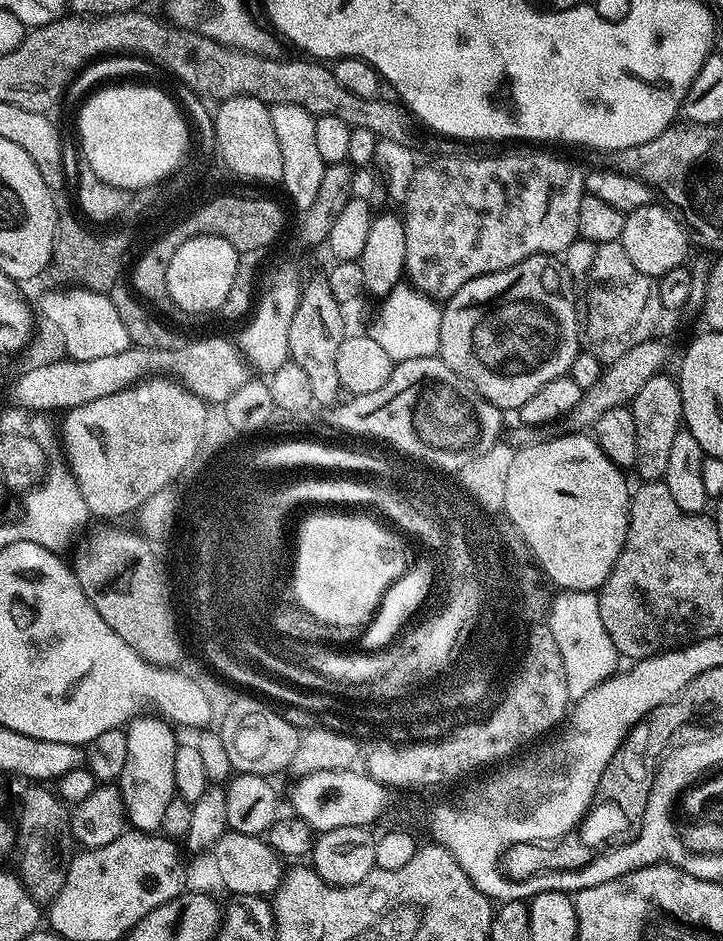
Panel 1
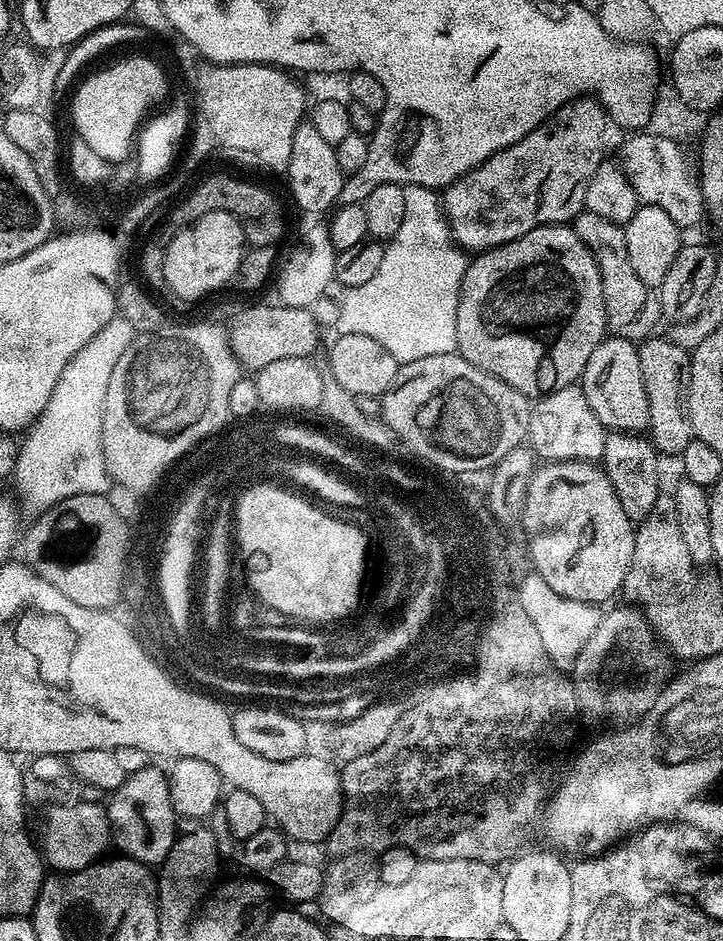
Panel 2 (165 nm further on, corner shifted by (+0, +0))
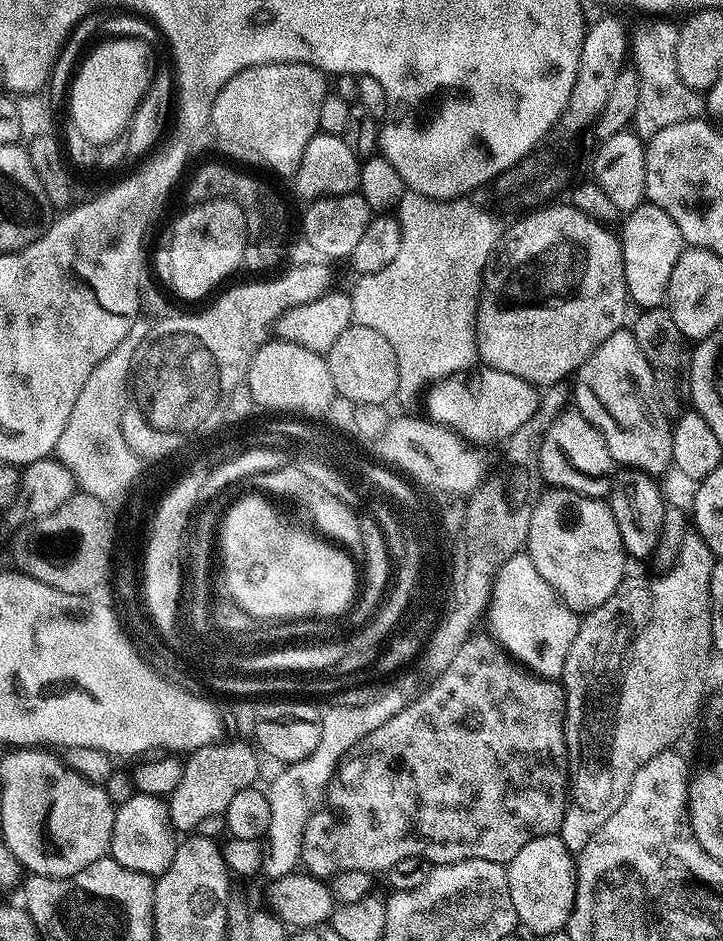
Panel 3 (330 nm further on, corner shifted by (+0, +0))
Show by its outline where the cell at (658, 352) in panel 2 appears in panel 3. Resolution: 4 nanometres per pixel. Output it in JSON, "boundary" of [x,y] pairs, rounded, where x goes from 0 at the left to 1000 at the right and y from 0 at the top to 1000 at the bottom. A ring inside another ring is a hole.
{"boundary":[[[923,326],[892,327],[884,333],[880,345],[873,345],[873,353],[893,376],[893,385],[899,385],[899,393],[905,397],[905,410],[910,419],[910,427],[925,444],[934,444],[947,437],[954,425],[954,393],[957,392],[957,370],[954,362],[946,358],[943,351],[932,346],[932,338]]]}

